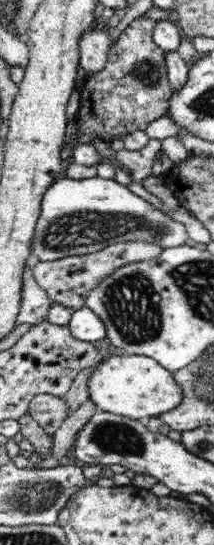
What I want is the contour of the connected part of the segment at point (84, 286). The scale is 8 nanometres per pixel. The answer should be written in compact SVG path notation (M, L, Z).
M143 240L126 241L82 256L67 256L55 261L33 260L32 270L36 282L47 292L52 301L57 301L63 307L77 310L86 306L85 298L89 295L89 291L95 289L107 275L111 275L113 271L117 271L127 263L155 259L159 257L159 253L163 253L163 247L153 243L143 242Z

